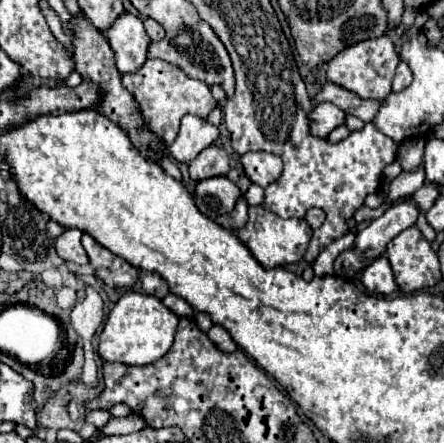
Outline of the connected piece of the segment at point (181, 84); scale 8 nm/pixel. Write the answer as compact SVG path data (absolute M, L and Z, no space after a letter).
M149 59L137 73L123 75L123 85L127 91L131 91L131 95L135 95L135 103L139 103L145 127L151 129L167 147L175 141L183 115L193 113L205 119L211 109L217 107L217 101L205 83L189 79L181 69L161 59Z

